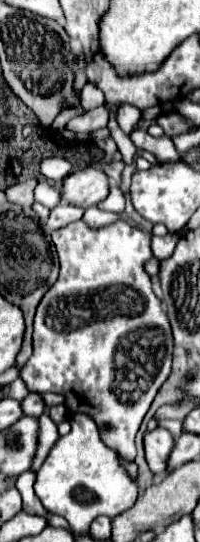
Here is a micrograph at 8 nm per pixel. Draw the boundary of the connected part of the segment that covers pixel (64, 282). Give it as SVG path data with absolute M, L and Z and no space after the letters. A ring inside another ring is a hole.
M75 221L51 233L57 247L61 271L53 287L43 295L33 331L33 355L25 363L21 377L29 391L55 391L67 395L65 407L69 413L89 413L103 437L117 455L135 459L135 433L157 395L159 387L171 373L173 335L167 313L159 297L151 289L149 275L145 273L145 261L153 257L151 233L133 227L127 221L91 229L83 221ZM109 423L111 429L103 429Z

